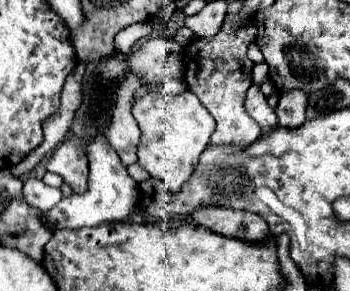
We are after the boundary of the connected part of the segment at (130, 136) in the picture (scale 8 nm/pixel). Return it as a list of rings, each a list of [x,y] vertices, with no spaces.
[[[128,76],[128,80],[122,82],[122,86],[118,88],[118,98],[116,98],[116,108],[112,112],[112,120],[108,128],[104,130],[124,166],[130,166],[138,160],[136,148],[140,142],[140,128],[130,112],[132,102],[134,102],[134,92],[138,90],[138,86],[140,82],[136,76]]]

